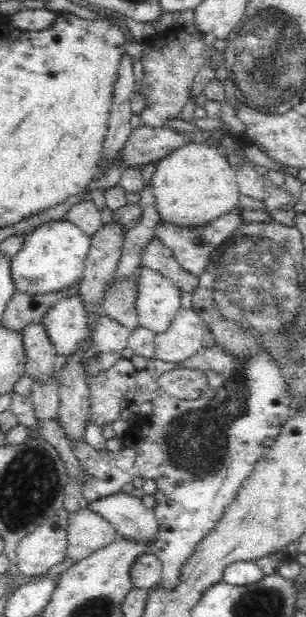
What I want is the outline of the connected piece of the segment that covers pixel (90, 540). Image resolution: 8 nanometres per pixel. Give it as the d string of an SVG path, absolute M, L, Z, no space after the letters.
M89 507L69 513L67 522L66 557L75 563L119 537L114 526Z

